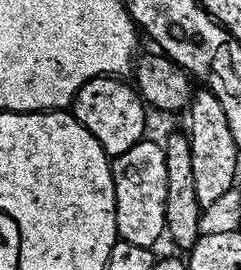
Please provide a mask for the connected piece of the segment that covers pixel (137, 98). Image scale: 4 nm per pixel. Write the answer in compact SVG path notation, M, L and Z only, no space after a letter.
M116 75L106 77L95 77L86 82L81 89L76 92L72 99L70 112L94 139L103 147L109 158L122 155L130 147L142 140L144 133L144 112L146 106L137 90L131 84L128 85Z

